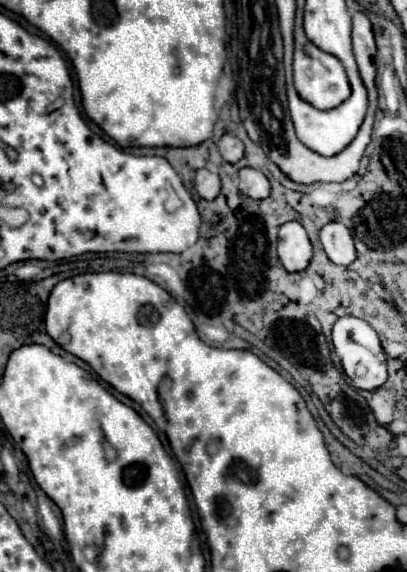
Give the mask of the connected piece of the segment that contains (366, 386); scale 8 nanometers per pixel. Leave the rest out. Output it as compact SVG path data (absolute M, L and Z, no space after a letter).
M342 316L336 320L332 328L332 344L340 358L340 364L352 384L360 390L374 390L386 382L386 354L376 332L356 316Z

